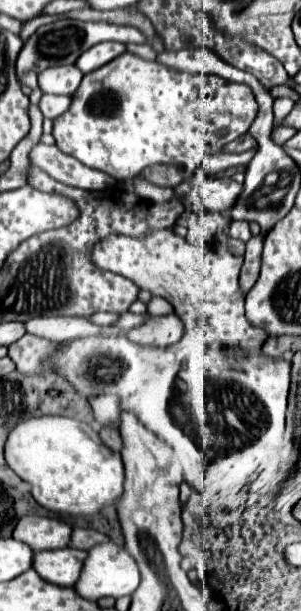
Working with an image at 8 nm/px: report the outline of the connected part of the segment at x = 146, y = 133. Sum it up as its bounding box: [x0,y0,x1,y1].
[53,51,257,181]

